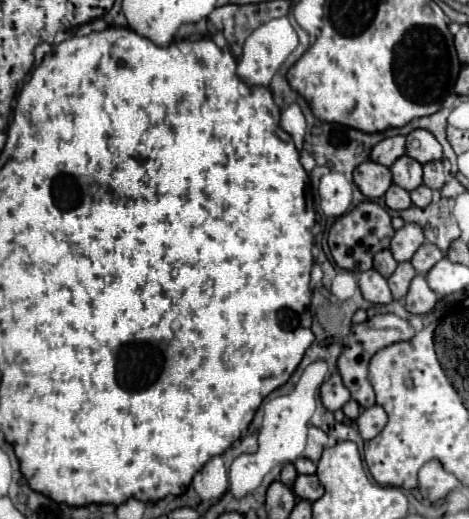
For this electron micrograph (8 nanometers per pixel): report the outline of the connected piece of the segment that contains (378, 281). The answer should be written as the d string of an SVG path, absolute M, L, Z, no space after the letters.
M374 268L360 272L358 282L360 282L362 296L368 302L374 302L374 304L390 304L392 302L392 292L388 288L386 278L380 272L376 272Z

